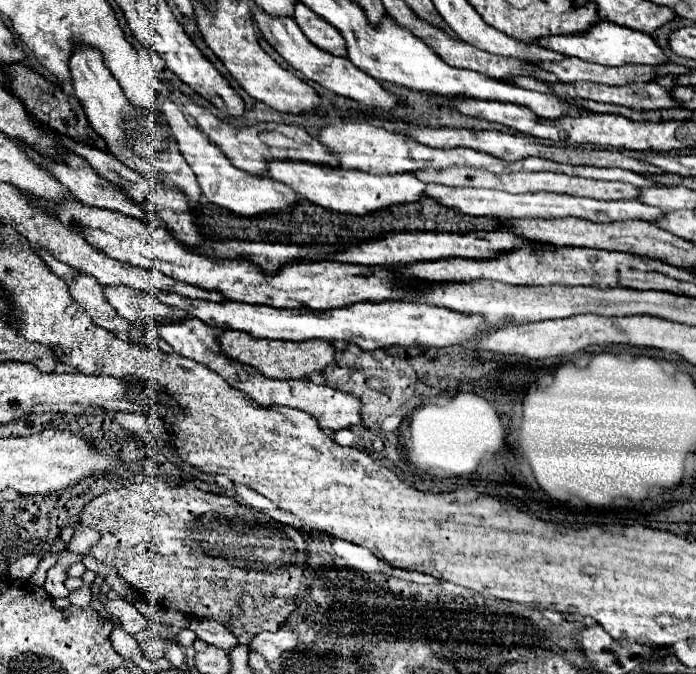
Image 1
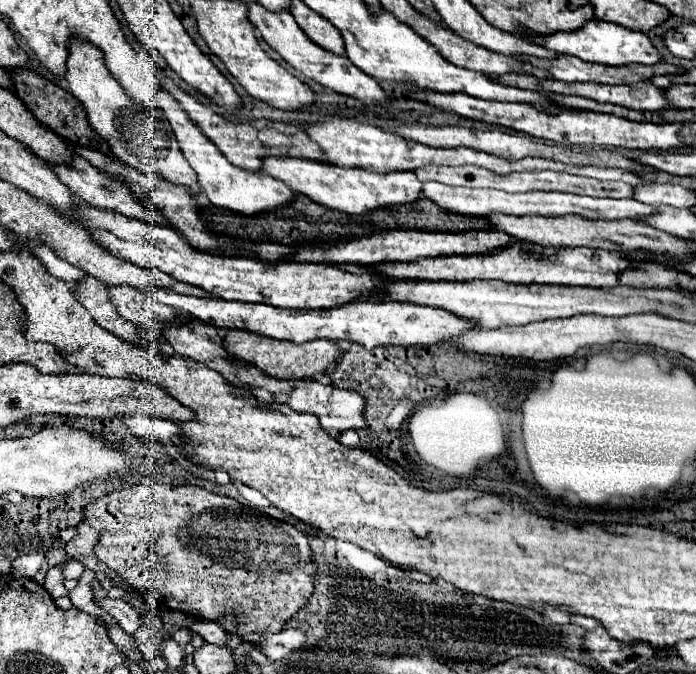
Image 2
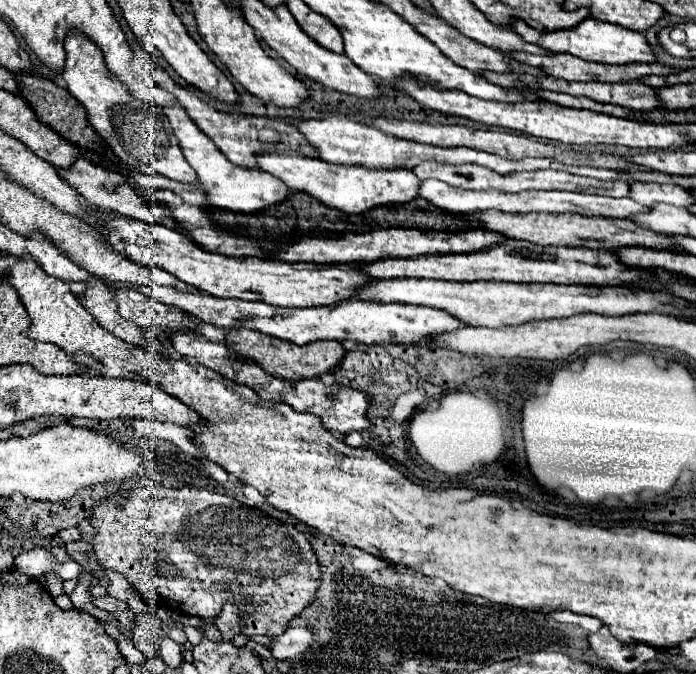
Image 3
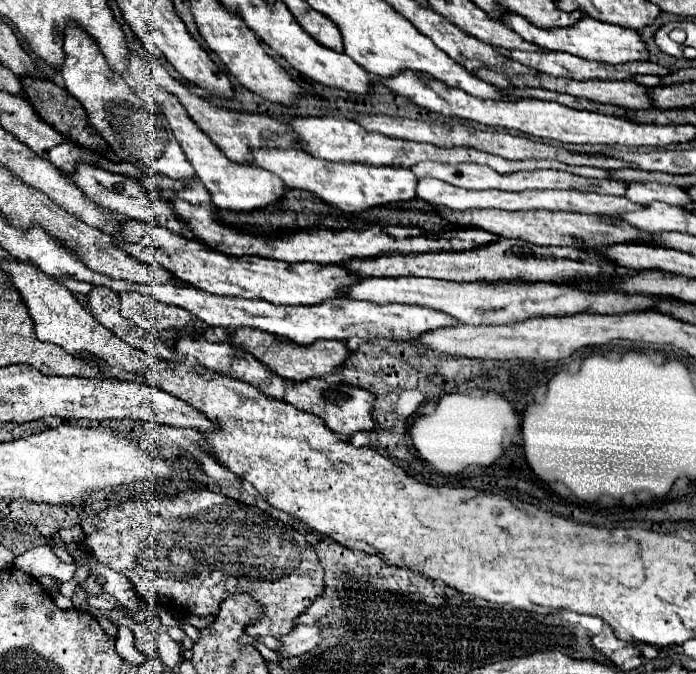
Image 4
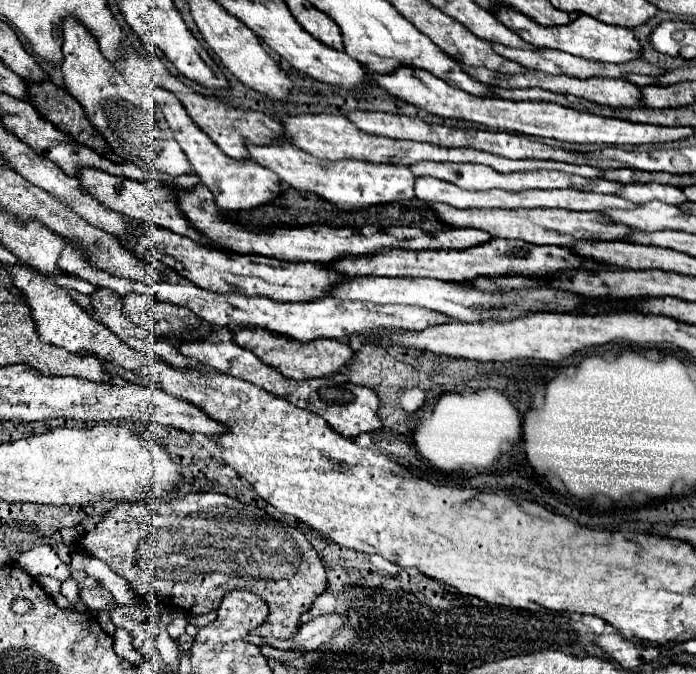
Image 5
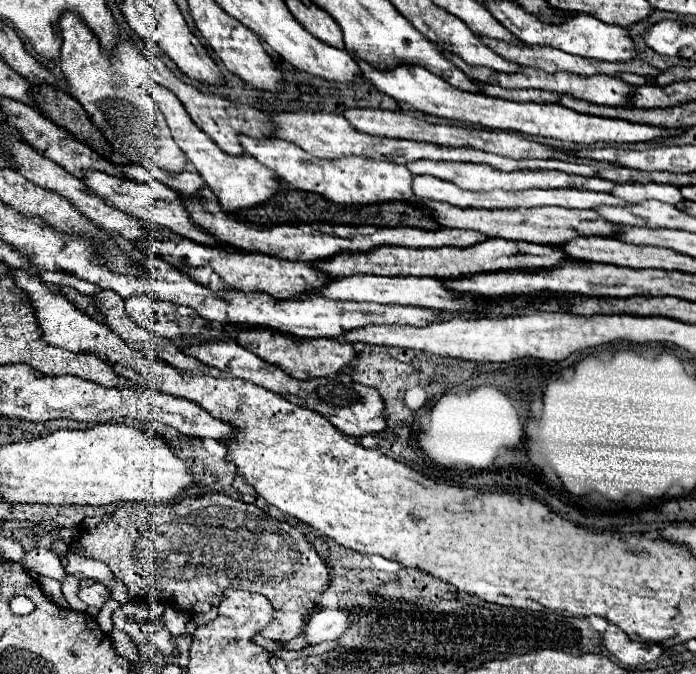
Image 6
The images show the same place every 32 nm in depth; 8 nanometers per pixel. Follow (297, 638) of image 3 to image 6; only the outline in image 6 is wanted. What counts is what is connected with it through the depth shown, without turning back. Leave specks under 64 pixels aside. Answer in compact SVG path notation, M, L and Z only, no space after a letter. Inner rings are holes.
M322 610L316 612L308 622L306 628L302 628L302 634L306 638L306 646L316 646L324 640L334 640L344 634L344 630L350 626L352 616L346 610Z

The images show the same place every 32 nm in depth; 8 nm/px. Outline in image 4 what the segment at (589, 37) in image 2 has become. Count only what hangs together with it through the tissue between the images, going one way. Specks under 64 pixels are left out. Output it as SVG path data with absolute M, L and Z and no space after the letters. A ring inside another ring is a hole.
M506 14L504 16L504 24L508 28L512 28L514 32L518 32L526 42L538 44L544 50L568 52L568 54L580 56L584 60L594 60L594 62L604 62L604 64L624 64L624 62L636 62L636 60L650 60L650 52L646 50L646 44L642 42L642 36L636 30L628 30L628 28L622 28L622 26L606 24L606 22L594 20L590 16L584 16L574 26L552 28L552 30L536 28L526 18L514 16L514 14Z

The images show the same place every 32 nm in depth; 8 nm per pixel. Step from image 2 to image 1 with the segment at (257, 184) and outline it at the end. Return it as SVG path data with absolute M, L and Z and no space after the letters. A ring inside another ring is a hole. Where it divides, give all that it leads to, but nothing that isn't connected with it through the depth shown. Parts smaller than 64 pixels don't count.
M166 98L162 102L162 112L164 112L166 122L172 128L180 154L184 156L184 160L196 174L202 194L208 198L208 202L212 202L220 208L226 208L236 216L246 216L246 218L258 216L258 214L282 212L300 202L300 196L296 192L292 192L292 188L288 188L286 184L280 184L268 176L252 176L252 174L246 174L244 170L238 170L236 166L232 166L232 162L220 152L220 148L216 144L212 144L208 140L208 136L204 136L196 126L192 126L188 122L188 118L182 114L182 110L170 98Z

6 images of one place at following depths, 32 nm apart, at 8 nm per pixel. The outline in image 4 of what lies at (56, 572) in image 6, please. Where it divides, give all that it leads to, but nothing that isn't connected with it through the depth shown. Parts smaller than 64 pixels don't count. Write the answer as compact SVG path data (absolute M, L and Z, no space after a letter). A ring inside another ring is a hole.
M38 546L38 548L32 548L32 550L16 556L14 568L18 568L20 572L24 572L32 578L52 576L60 582L74 578L74 572L78 570L78 566L74 562L70 562L70 564L60 562L56 558L56 554L50 550L50 546Z

